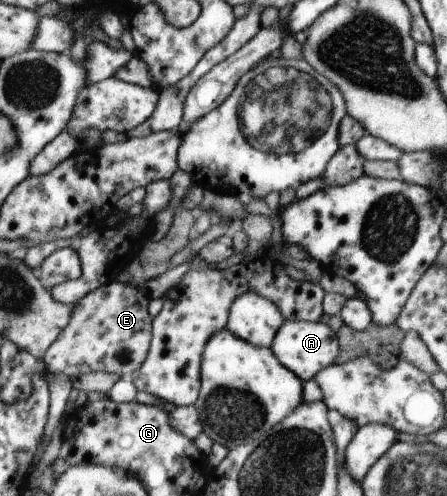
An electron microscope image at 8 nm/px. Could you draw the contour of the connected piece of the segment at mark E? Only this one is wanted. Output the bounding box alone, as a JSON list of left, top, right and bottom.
[41,281,152,380]

